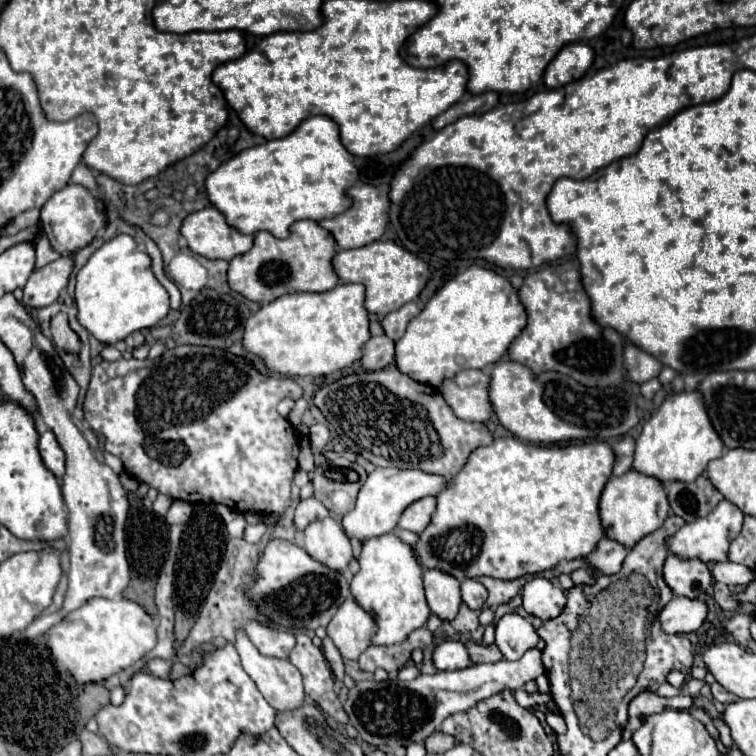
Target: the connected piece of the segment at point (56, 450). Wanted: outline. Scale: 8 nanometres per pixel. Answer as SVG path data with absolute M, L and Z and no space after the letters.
M46 430L40 436L40 454L44 464L56 474L56 478L62 478L64 474L64 450L60 448L54 432Z

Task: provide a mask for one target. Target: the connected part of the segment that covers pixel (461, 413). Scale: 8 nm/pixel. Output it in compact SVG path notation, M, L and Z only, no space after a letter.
M462 370L454 378L444 380L438 388L454 416L466 422L486 422L492 414L486 392L488 380L484 370Z

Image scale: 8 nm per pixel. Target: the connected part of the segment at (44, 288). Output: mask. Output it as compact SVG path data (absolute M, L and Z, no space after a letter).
M60 256L58 260L46 264L44 268L36 268L24 286L24 304L32 308L50 306L58 300L60 292L68 286L70 272L74 268L72 256Z

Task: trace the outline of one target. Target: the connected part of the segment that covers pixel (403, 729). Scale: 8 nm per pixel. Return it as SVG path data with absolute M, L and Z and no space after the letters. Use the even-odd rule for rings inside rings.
M528 650L520 660L514 662L496 662L496 664L482 664L470 666L464 670L454 672L436 672L436 674L420 674L412 682L398 682L392 680L392 694L390 682L374 682L362 680L348 692L344 712L348 714L350 724L358 730L362 740L372 746L408 746L410 742L418 742L430 736L430 732L438 730L442 720L454 712L464 712L472 708L476 702L502 692L504 688L516 690L524 686L528 680L536 680L544 674L544 664L540 660L540 650ZM398 684L400 684L400 698L398 698Z

